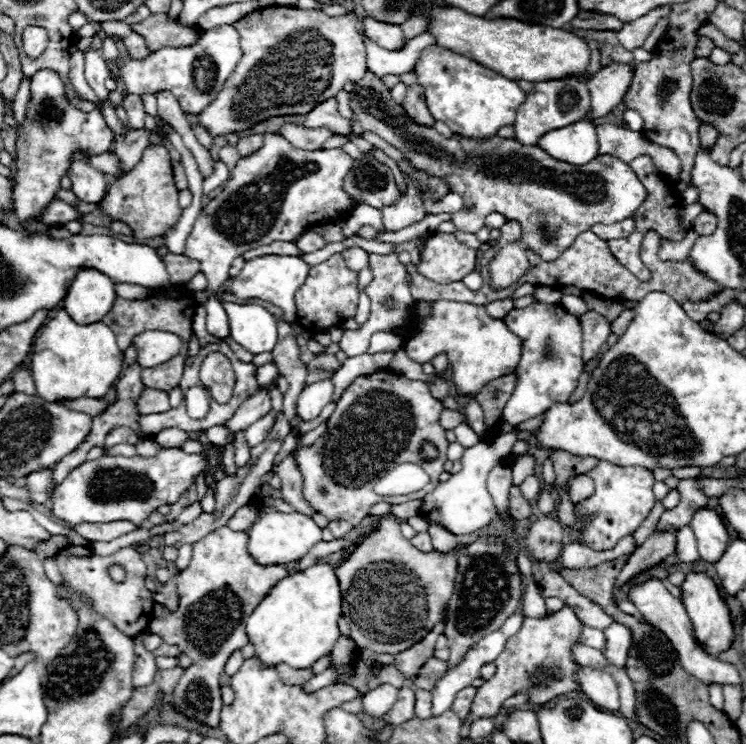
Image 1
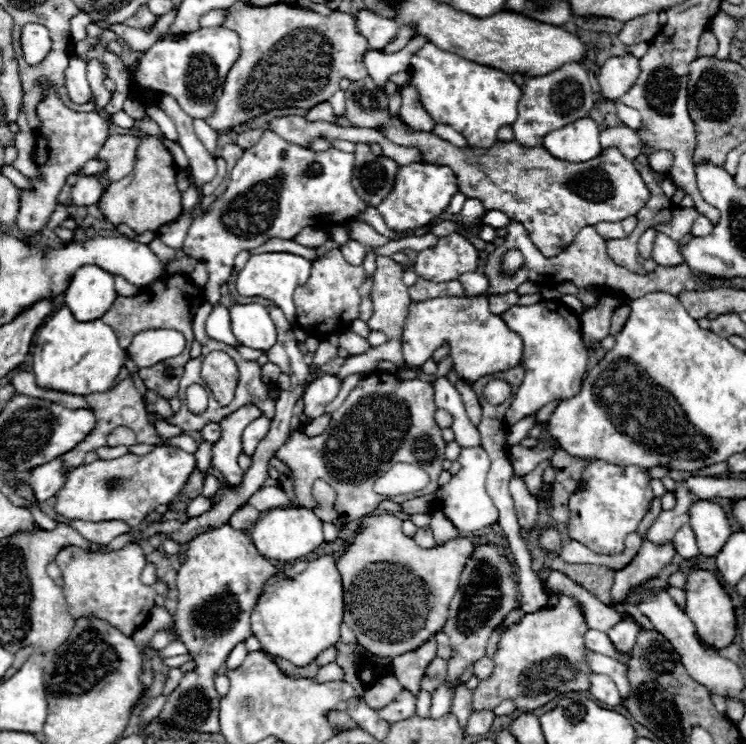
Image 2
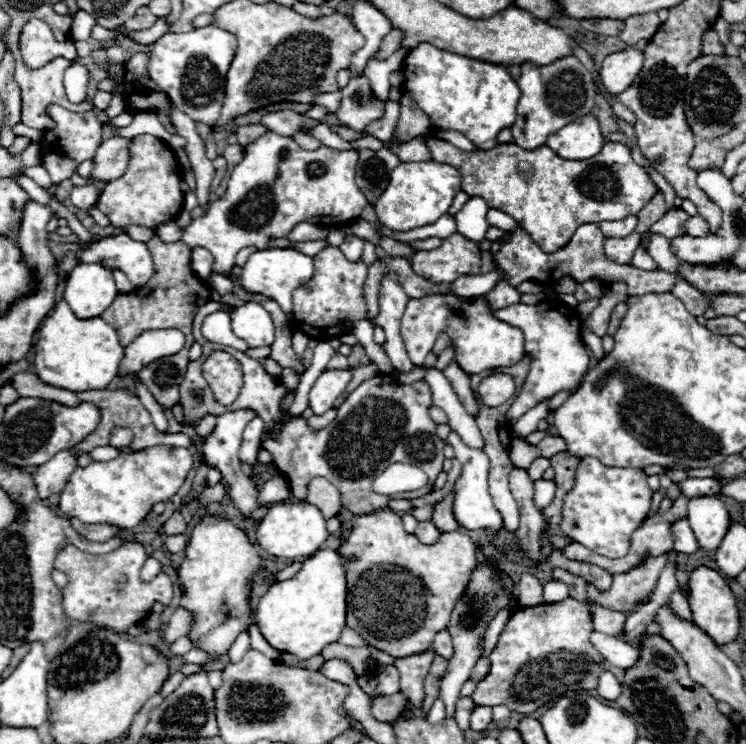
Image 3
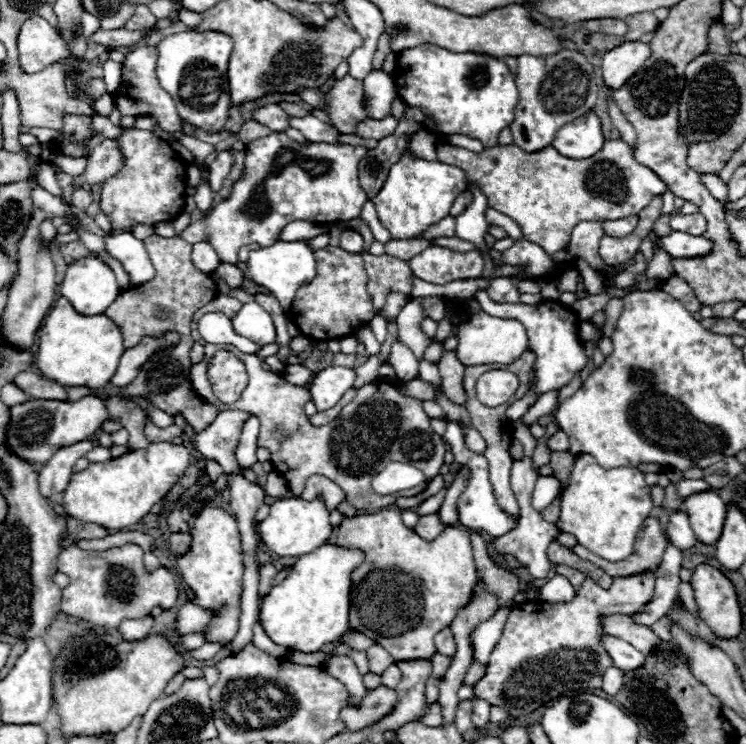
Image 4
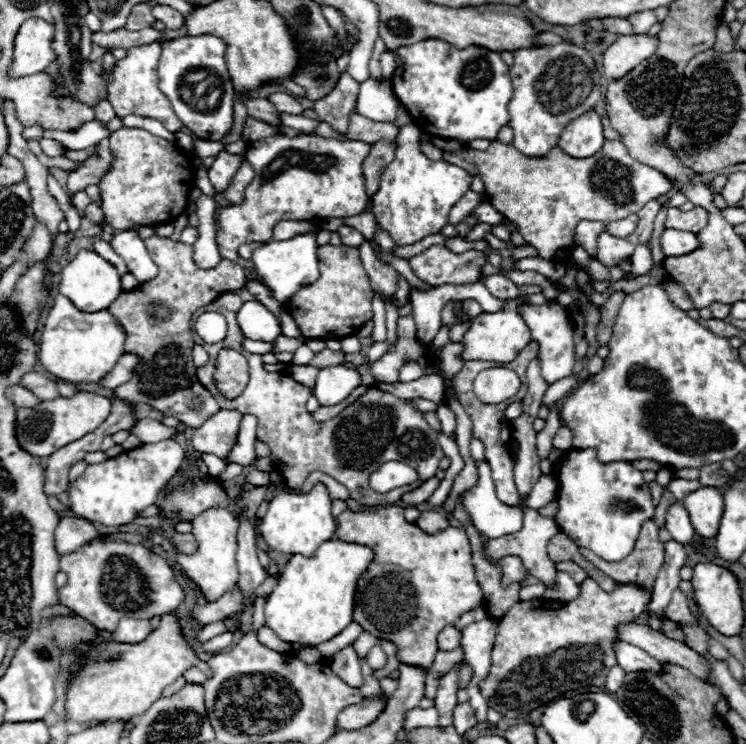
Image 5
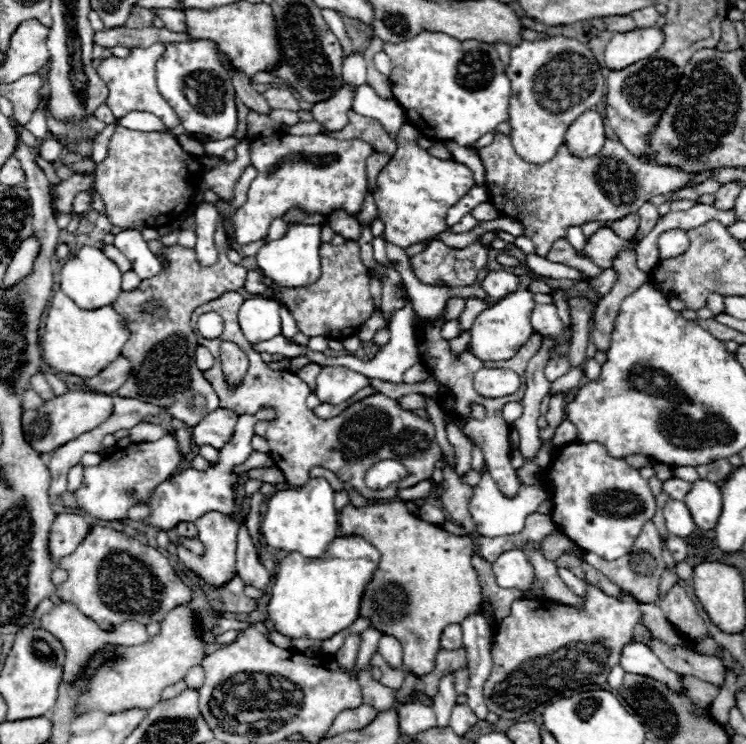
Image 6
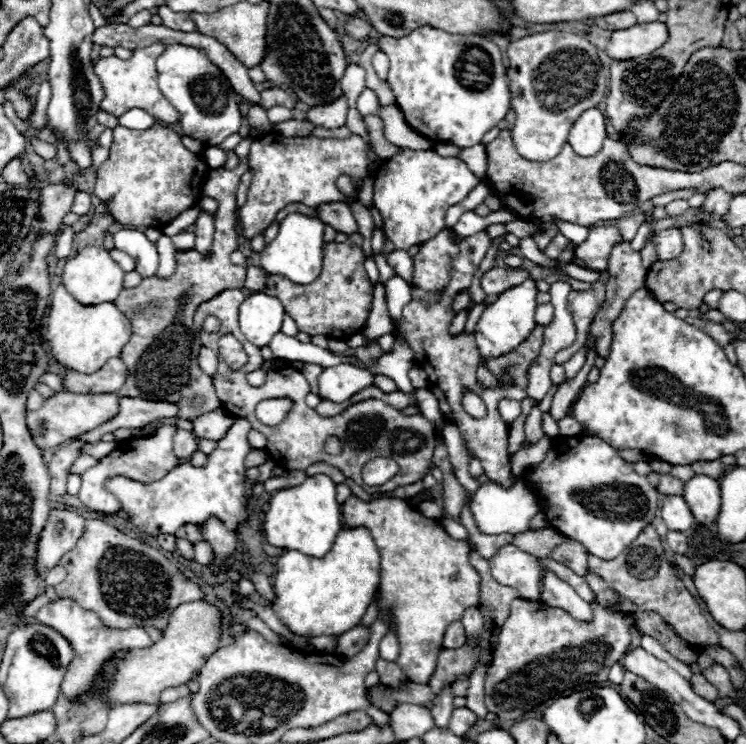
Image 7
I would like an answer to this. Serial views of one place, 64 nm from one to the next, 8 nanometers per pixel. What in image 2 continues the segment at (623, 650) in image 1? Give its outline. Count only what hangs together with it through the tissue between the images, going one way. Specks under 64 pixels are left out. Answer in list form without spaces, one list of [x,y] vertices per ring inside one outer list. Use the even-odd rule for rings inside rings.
[[[634,618],[630,620],[622,620],[620,624],[616,624],[616,628],[612,628],[608,632],[608,636],[612,638],[612,642],[622,648],[622,650],[632,650],[638,632],[642,630],[642,624],[638,624]]]

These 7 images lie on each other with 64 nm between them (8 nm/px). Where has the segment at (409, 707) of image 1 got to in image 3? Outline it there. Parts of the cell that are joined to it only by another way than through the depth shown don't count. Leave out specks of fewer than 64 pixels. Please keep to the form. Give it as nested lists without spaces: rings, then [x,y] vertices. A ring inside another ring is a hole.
[[[400,692],[370,700],[370,712],[378,722],[394,722],[402,714],[404,708],[406,708],[406,700]]]

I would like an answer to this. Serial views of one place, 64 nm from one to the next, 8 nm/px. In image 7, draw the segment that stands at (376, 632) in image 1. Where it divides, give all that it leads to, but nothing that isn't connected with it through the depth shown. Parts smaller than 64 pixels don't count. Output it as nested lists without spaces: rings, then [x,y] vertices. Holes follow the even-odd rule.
[[[350,496],[342,504],[342,514],[344,514],[344,524],[348,528],[356,526],[368,526],[374,542],[378,544],[380,556],[382,556],[382,566],[380,566],[380,586],[376,592],[376,598],[380,600],[380,610],[392,608],[392,624],[396,626],[396,636],[400,642],[400,656],[396,664],[400,670],[406,674],[410,682],[418,684],[428,684],[438,662],[438,654],[444,648],[444,632],[452,624],[452,620],[460,620],[464,608],[478,604],[480,600],[480,576],[478,572],[470,566],[468,556],[470,556],[470,542],[468,540],[454,540],[450,538],[444,528],[440,528],[438,520],[424,518],[414,506],[410,506],[402,498],[378,498],[372,502],[364,502],[356,496]],[[452,574],[460,574],[458,580],[452,580]]]

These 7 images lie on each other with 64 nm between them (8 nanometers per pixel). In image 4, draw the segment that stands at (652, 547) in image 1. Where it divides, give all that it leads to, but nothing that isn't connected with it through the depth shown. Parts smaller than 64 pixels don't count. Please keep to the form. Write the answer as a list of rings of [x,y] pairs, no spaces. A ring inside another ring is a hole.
[[[644,574],[636,578],[614,578],[610,590],[604,590],[594,580],[586,578],[578,590],[578,596],[570,602],[550,604],[544,600],[532,600],[512,608],[504,624],[502,636],[490,654],[486,674],[474,686],[474,694],[492,706],[500,706],[510,716],[522,716],[534,712],[538,706],[544,706],[554,698],[560,698],[564,692],[580,688],[600,688],[606,668],[614,666],[610,654],[604,650],[600,642],[600,638],[606,634],[602,630],[600,620],[612,614],[624,616],[638,614],[642,606],[652,598],[652,594],[654,594],[654,574]]]

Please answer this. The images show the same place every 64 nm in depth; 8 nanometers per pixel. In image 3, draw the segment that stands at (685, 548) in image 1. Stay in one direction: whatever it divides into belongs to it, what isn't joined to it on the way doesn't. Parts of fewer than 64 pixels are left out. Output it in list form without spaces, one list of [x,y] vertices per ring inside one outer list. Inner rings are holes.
[[[686,518],[676,520],[676,522],[672,524],[670,534],[672,534],[672,538],[674,538],[674,550],[676,550],[676,552],[690,554],[690,550],[692,550],[692,552],[698,550],[696,536],[694,536],[694,532],[692,532],[692,528],[690,528],[690,524],[688,524]]]

